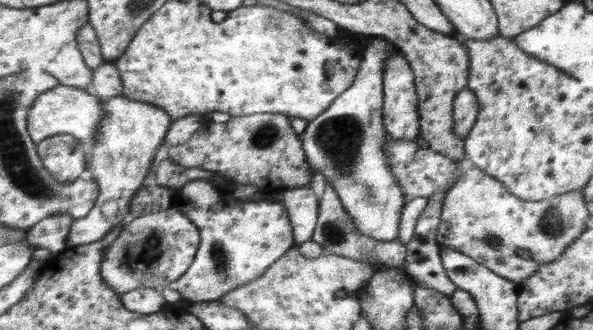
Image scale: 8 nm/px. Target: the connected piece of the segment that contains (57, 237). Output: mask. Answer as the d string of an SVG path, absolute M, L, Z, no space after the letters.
M65 214L43 219L37 226L26 230L26 241L34 247L49 249L51 255L57 255L67 247L66 239L74 221Z

